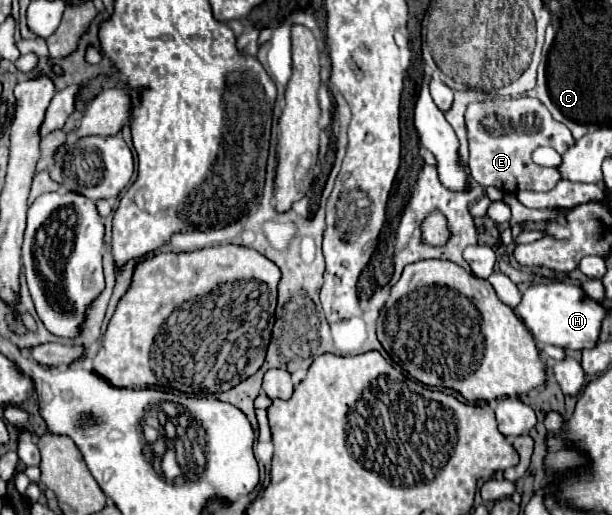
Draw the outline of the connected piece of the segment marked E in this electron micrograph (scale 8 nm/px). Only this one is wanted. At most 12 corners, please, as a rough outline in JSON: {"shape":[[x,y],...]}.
{"shape":[[532,97],[470,103],[470,173],[504,193],[550,191],[570,129]]}

